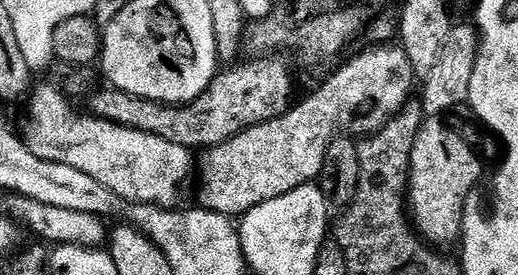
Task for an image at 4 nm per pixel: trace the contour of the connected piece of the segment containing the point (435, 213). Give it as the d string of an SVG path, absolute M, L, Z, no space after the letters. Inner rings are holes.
M439 117L424 118L423 126L415 134L415 144L409 156L409 215L416 232L428 244L451 243L460 238L463 229L463 210L467 196L476 190L475 182L479 179L479 163L471 152L471 147L455 131L450 131Z

